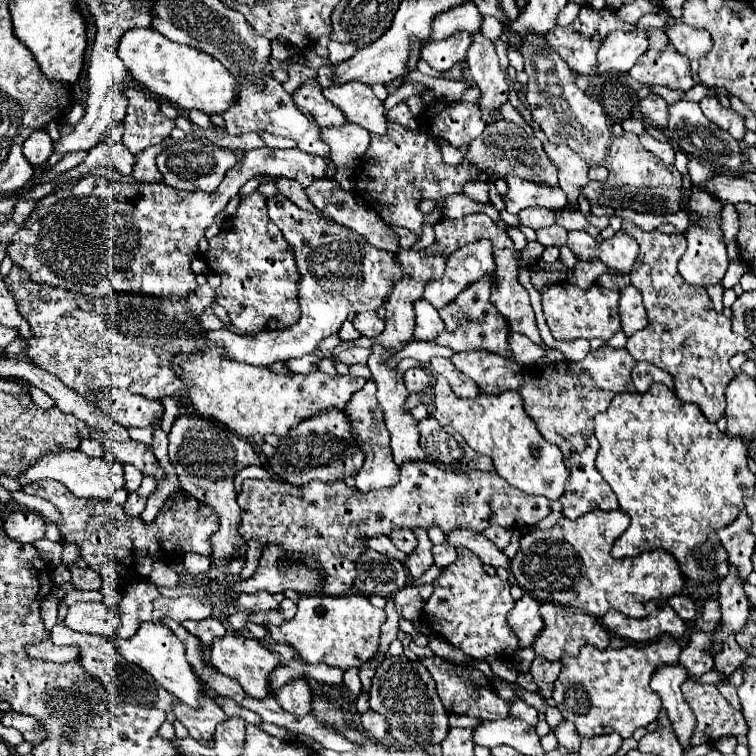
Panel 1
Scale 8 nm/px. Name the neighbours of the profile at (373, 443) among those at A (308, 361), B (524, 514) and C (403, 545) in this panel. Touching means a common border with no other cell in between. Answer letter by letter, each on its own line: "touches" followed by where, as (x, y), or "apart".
A: apart
B: touches (381, 488)
C: apart

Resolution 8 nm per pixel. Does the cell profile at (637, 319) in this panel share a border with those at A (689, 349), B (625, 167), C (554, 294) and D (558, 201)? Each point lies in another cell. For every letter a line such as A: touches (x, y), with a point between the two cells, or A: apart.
A: touches (644, 308)
B: apart
C: touches (618, 311)
D: apart

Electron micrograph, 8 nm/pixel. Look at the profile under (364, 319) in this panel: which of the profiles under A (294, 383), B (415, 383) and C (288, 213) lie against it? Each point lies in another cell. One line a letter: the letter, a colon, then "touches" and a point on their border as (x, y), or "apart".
A: apart
B: apart
C: touches (364, 311)

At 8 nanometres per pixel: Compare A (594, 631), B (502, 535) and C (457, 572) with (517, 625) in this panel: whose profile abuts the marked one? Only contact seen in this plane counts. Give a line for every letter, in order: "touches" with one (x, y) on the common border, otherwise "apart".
A: touches (543, 624)
B: apart
C: touches (511, 628)

